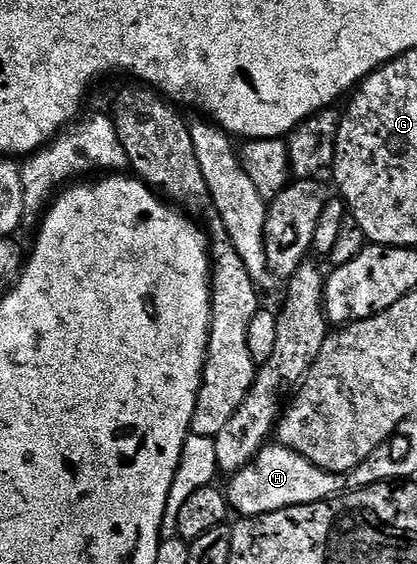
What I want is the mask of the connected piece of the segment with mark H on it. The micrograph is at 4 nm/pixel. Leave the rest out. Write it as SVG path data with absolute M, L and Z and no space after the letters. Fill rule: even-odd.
M275 442L273 446L264 446L254 460L230 477L231 485L225 488L228 505L240 513L240 517L260 516L277 510L285 510L289 506L312 504L328 500L344 491L344 477L334 472L322 472L313 462L309 462L301 454L284 448Z

